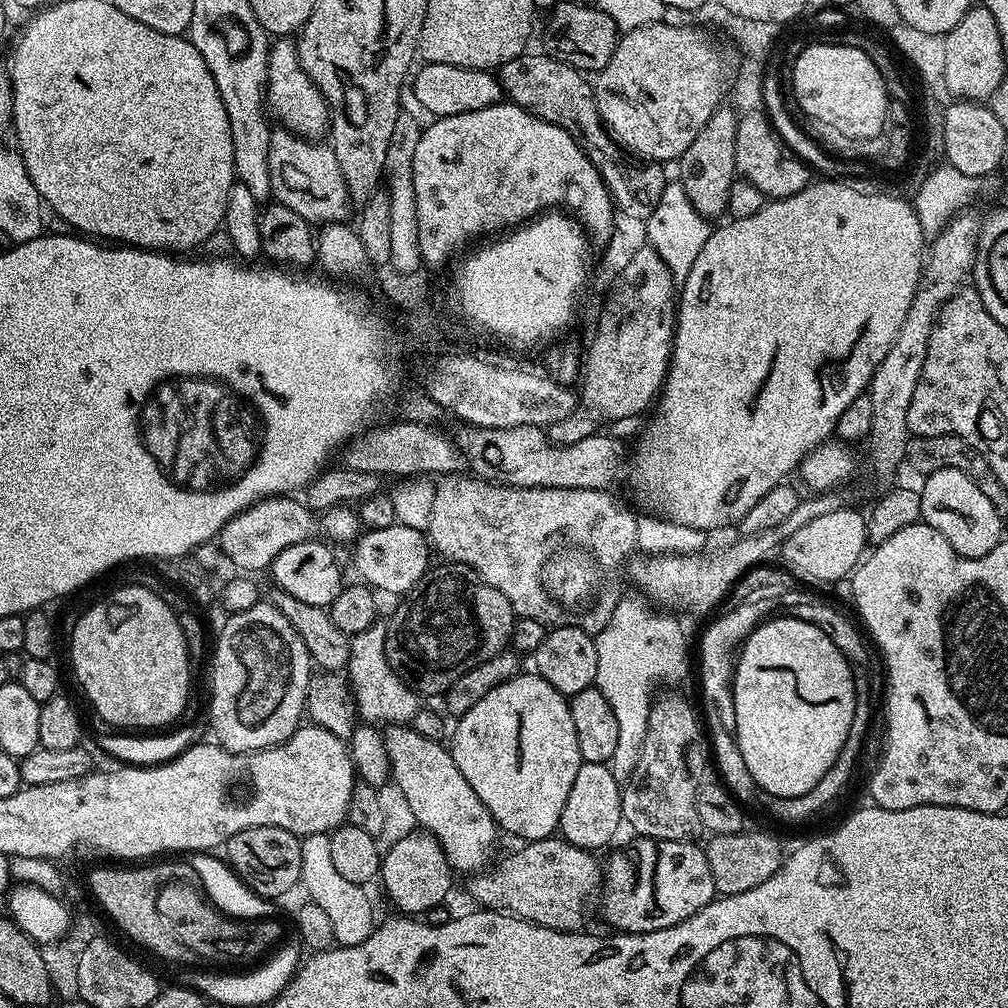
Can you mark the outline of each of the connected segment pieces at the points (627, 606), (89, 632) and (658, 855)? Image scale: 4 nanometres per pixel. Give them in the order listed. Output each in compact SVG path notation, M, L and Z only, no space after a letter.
M640 600L622 601L612 621L605 628L603 625L594 636L598 650L595 687L610 702L614 718L618 718L618 746L614 746L610 767L614 778L621 782L627 782L634 766L638 766L640 751L646 742L648 715L654 699L653 693L648 693L648 687L659 680L670 679L684 668L684 632L672 617L675 615L661 614Z
M128 584L125 588L116 588L105 600L97 602L93 608L88 608L76 620L76 625L72 628L72 668L76 671L76 680L84 687L84 692L88 695L90 703L96 707L96 712L108 724L117 724L120 730L160 730L170 724L176 723L184 712L184 707L188 704L188 687L192 684L192 668L188 655L188 643L186 638L182 638L182 626L178 626L177 609L172 609L158 593L152 588L143 588L140 584Z
M641 839L640 868L628 852L616 852L606 860L606 879L602 884L604 897L600 908L621 933L653 932L674 926L702 910L718 893L707 862L705 849L686 840Z

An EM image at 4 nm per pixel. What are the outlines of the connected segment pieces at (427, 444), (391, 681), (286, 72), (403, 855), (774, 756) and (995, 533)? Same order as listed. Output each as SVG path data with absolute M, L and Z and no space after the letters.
M403 423L376 428L373 432L361 431L360 435L343 449L343 467L359 472L374 472L381 478L418 478L422 475L432 478L437 474L456 474L465 467L463 451L458 447L457 441L455 444L446 433L439 432L432 424Z
M380 626L367 628L351 637L348 645L348 667L346 679L354 693L356 710L361 721L377 726L404 726L414 718L422 706L417 693L406 686L406 682L394 672L388 659L384 657L385 629Z
M280 38L268 50L268 78L266 85L266 108L277 125L295 130L305 138L320 138L329 131L330 109L324 96L313 86L312 80L302 70L291 39Z
M423 830L406 834L388 852L383 853L379 883L384 883L384 892L396 903L395 911L400 914L424 914L432 906L445 903L448 883L454 877L454 869L448 863L442 846Z
M792 614L772 619L765 619L753 629L739 649L730 691L734 698L736 741L746 770L750 770L761 793L790 799L813 789L838 758L854 721L855 682L851 666L818 626L797 620Z
M947 468L937 472L927 473L923 477L924 488L919 489L920 494L920 515L923 523L929 524L959 556L966 558L982 558L982 554L990 554L994 546L1002 543L1000 536L1001 513L978 490L978 486L962 470Z

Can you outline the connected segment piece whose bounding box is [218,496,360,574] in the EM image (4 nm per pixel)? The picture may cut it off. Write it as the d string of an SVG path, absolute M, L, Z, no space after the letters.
M270 496L264 500L260 500L256 504L252 504L245 511L240 512L230 522L223 527L218 537L218 545L220 544L225 556L237 567L236 570L246 574L256 574L256 571L271 567L273 558L277 557L287 546L297 545L298 542L317 539L324 531L329 541L348 542L355 541L360 533L359 515L347 505L336 505L333 508L327 508L323 511L323 516L318 520L319 516L313 509L309 508L303 501L296 501L292 496Z

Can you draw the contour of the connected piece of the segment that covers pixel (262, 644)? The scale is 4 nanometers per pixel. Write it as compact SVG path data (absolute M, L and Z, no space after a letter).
M268 602L255 604L250 610L233 612L227 619L228 621L220 628L220 637L216 640L216 649L213 652L211 649L210 652L210 660L212 656L212 697L208 700L208 716L212 719L212 728L210 724L211 735L212 732L216 735L213 736L215 743L219 744L221 748L225 748L227 752L257 752L263 748L273 748L275 744L285 744L297 728L301 727L306 716L308 685L312 683L314 675L312 655L306 650L306 642L302 642L298 630L294 630L294 626L290 626L290 622L286 622L286 618L280 611Z

